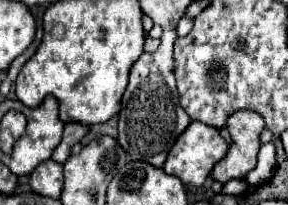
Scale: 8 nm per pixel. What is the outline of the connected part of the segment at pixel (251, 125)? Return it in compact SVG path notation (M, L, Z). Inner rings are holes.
M235 111L229 121L227 129L231 133L231 147L229 153L219 165L215 165L211 177L219 183L227 183L231 179L245 179L249 171L257 165L257 153L261 147L259 135L265 123L259 113L251 111Z

